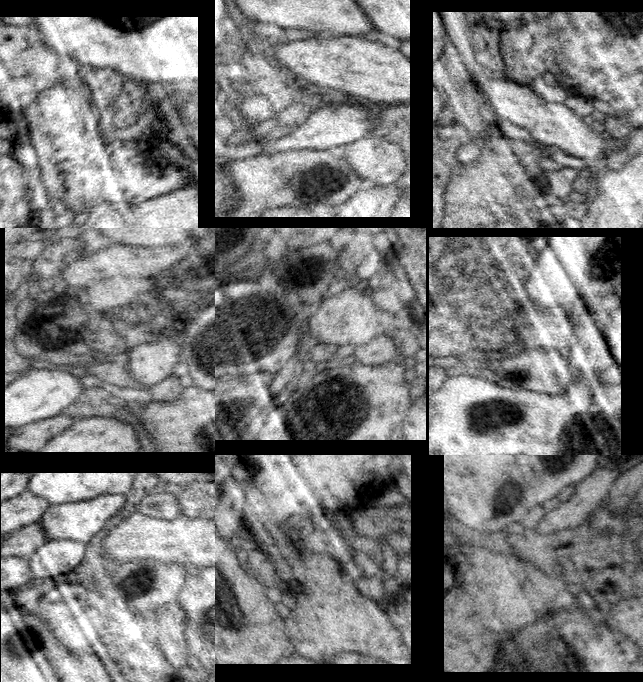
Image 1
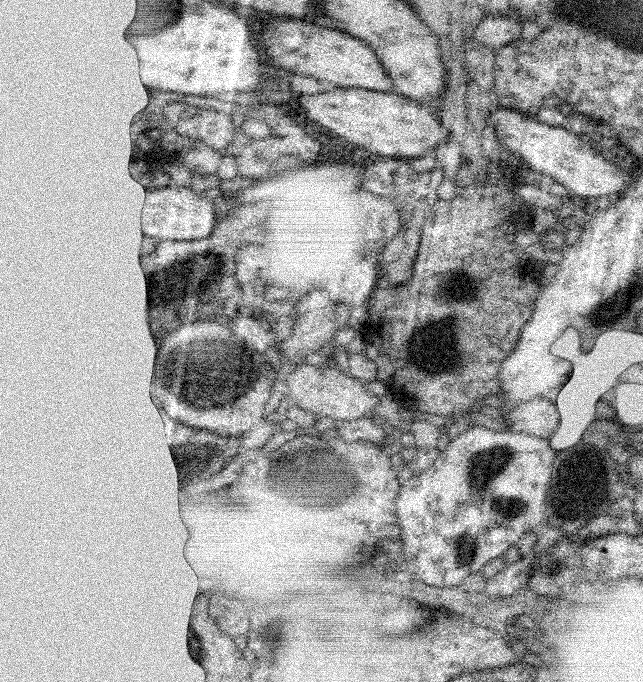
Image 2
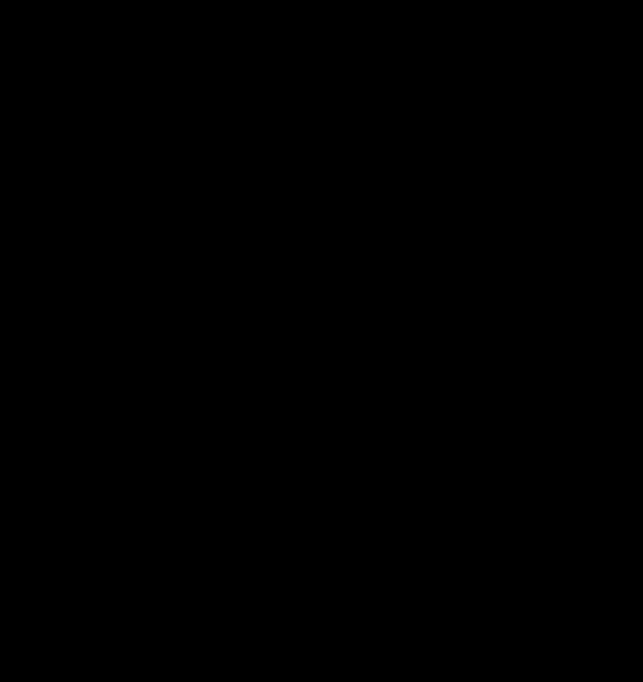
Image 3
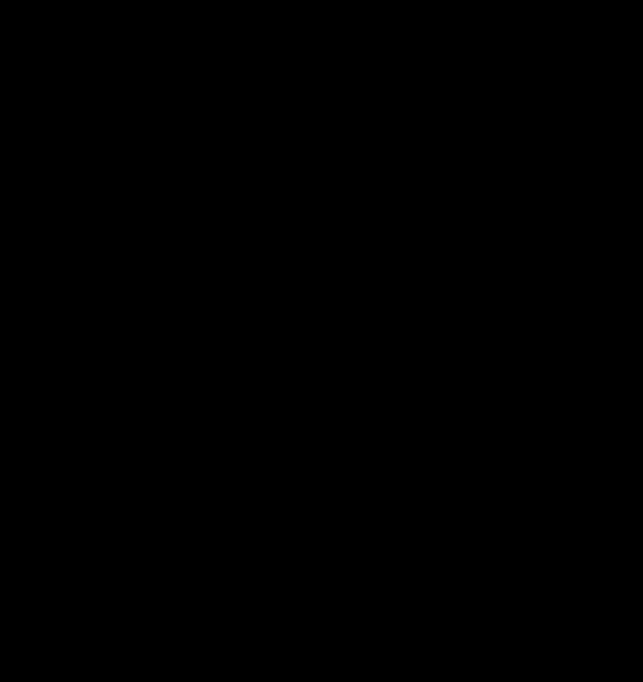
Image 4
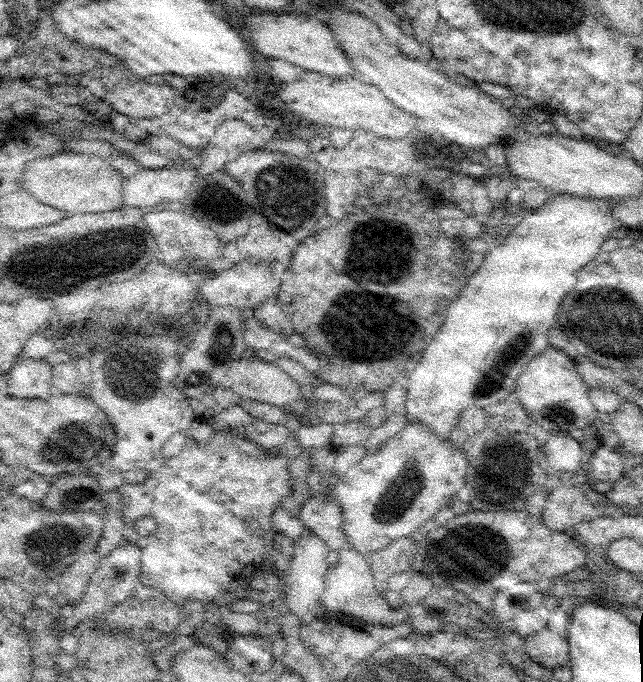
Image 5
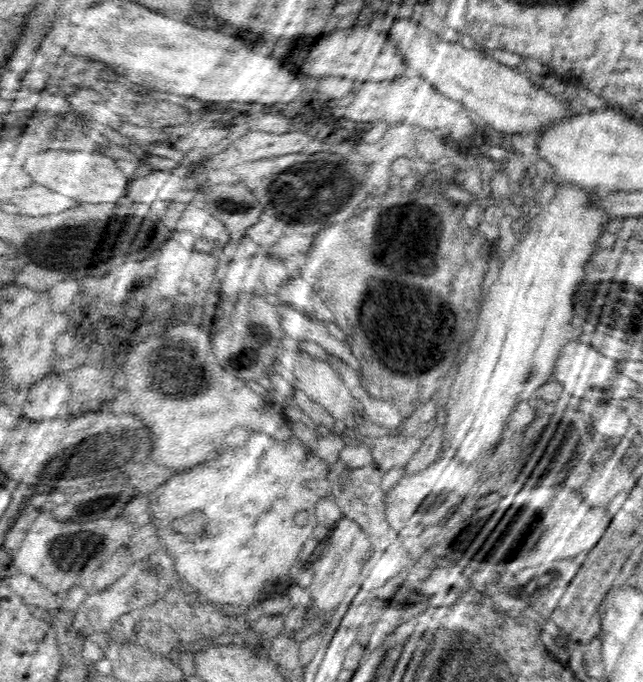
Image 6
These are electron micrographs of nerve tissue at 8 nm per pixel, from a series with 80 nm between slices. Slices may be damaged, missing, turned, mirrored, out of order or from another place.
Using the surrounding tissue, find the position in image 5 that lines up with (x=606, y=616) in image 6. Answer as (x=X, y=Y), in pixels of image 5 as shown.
(x=580, y=641)

